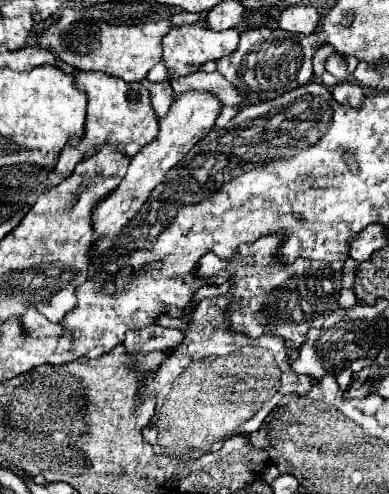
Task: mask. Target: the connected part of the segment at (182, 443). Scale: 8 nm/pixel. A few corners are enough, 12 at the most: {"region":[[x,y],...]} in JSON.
{"region":[[230,294],[194,308],[146,376],[156,454],[250,434],[288,392],[284,338],[228,330]]}

